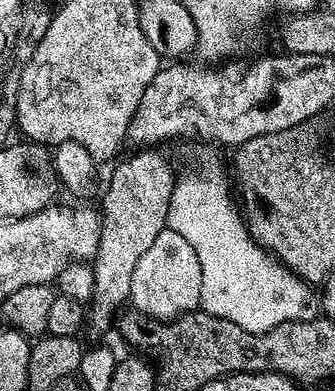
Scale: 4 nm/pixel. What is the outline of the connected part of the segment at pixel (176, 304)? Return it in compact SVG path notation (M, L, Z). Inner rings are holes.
M166 227L155 238L155 243L143 255L139 255L139 263L135 263L135 275L131 275L131 295L129 301L132 308L146 313L148 317L157 317L160 321L171 321L185 313L194 312L201 304L201 284L203 275L199 267L199 258L195 255L195 247L179 235L179 231Z

